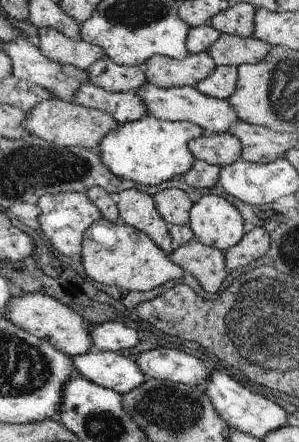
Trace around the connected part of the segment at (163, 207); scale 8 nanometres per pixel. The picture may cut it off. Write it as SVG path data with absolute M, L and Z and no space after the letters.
M168 188L153 196L156 208L166 224L188 225L189 212L193 202L185 191L177 188Z

